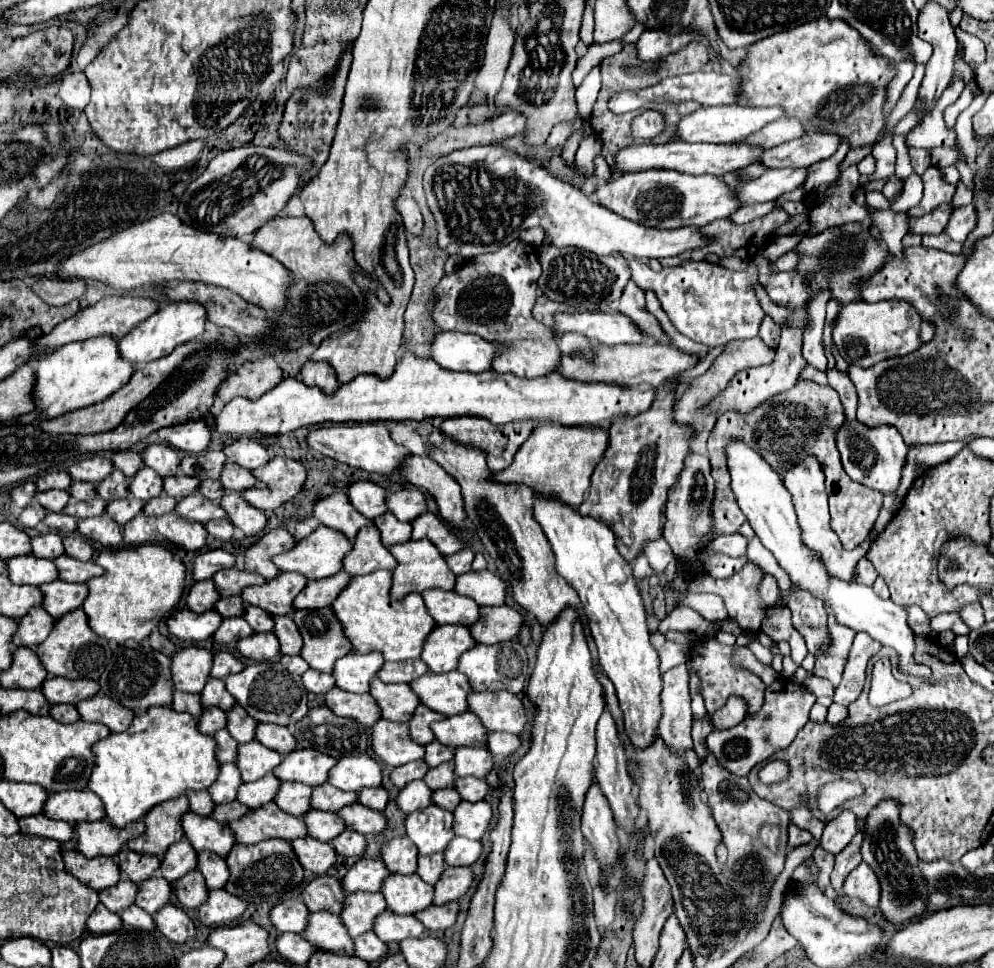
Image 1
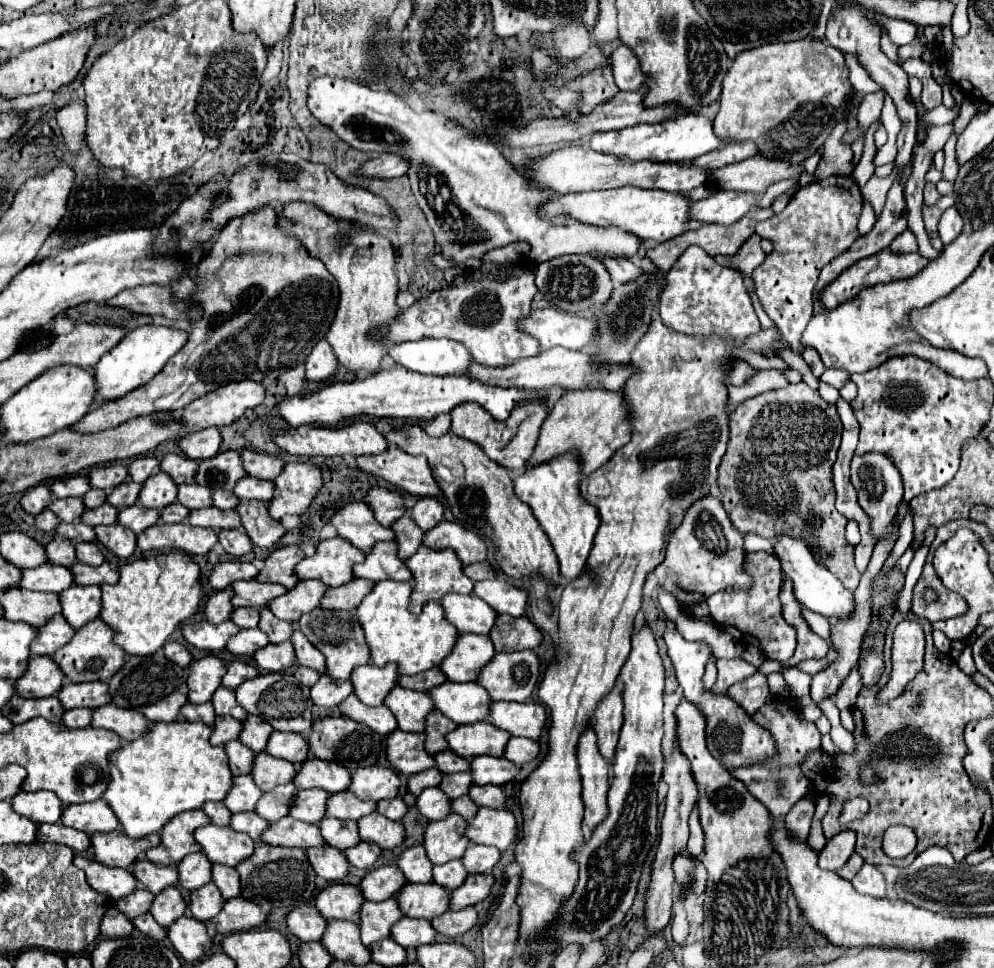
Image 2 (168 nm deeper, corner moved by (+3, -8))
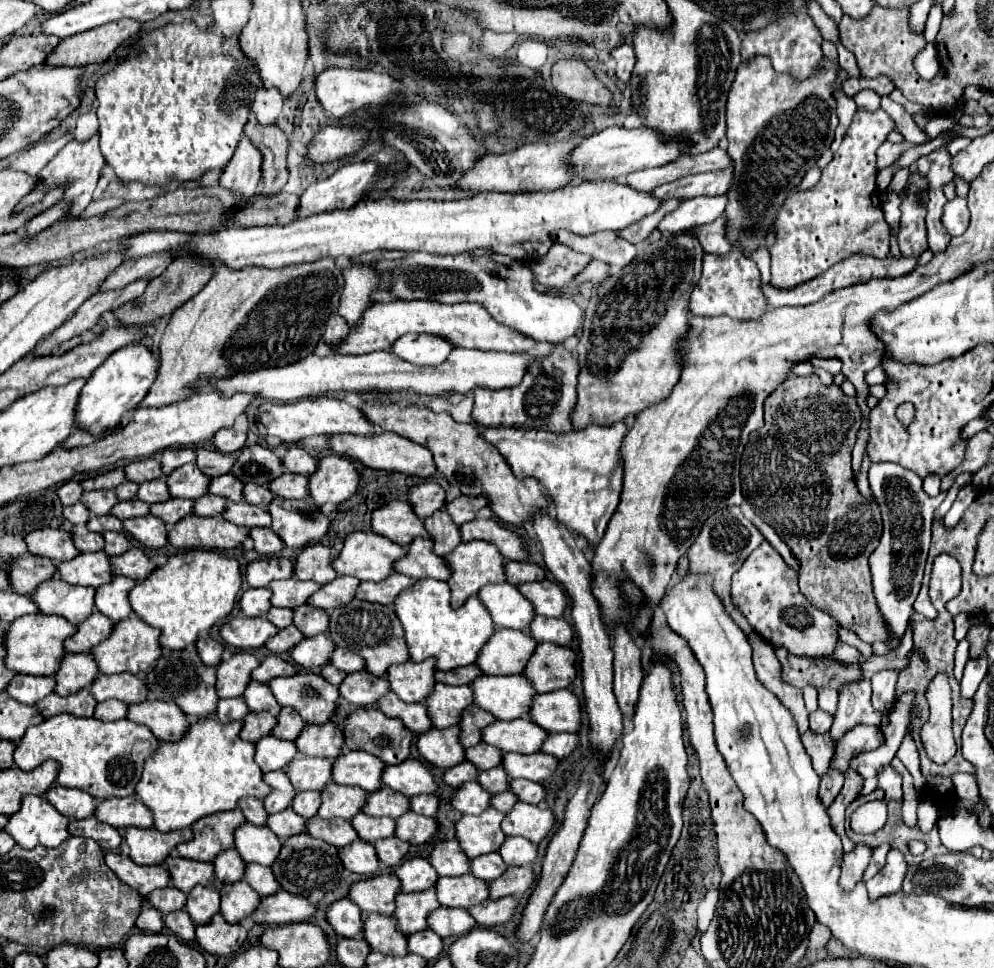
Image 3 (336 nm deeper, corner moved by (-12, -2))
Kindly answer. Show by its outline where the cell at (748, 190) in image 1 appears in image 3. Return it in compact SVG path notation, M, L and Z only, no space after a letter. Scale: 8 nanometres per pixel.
M700 196L700 198L684 200L674 212L664 216L658 230L678 234L678 232L690 230L694 226L714 222L716 218L720 218L724 214L726 204L728 204L726 196Z

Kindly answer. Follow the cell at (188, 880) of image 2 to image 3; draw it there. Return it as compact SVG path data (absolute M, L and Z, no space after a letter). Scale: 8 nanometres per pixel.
M234 848L224 850L224 854L218 854L212 860L212 866L214 866L216 882L222 882L222 884L238 882L244 876L244 860L240 858L240 854Z

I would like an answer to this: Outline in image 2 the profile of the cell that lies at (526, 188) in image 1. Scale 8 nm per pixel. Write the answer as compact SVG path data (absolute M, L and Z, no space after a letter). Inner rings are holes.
M323 76L309 84L307 108L323 126L331 128L355 150L389 152L407 158L411 192L435 234L435 244L445 256L457 262L481 258L487 250L517 240L531 244L535 264L565 254L599 252L607 256L631 256L641 244L637 236L617 232L617 228L589 228L567 216L559 216L557 220L541 218L541 204L547 202L549 192L529 188L525 178L503 158L495 144L473 136L461 126L445 126L445 116L415 112L393 92L373 90L367 84L357 84L347 78ZM447 186L451 190L449 198Z

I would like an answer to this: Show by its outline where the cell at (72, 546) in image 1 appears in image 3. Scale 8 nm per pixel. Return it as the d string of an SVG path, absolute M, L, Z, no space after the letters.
M104 532L102 536L104 536L104 552L108 552L108 556L124 554L130 548L130 542L122 532Z

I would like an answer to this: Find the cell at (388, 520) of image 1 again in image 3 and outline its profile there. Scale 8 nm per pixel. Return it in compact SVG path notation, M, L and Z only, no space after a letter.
M438 510L436 514L428 516L424 520L424 528L428 530L428 534L434 542L436 554L440 554L440 556L452 552L460 544L458 526L448 518L448 514L444 514L444 510Z

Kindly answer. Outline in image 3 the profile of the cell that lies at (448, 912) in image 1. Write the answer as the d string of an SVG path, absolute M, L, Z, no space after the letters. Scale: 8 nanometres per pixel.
M506 896L506 898L500 898L500 900L486 900L478 906L472 906L468 912L476 920L476 926L494 928L494 926L510 920L512 914L514 914L514 908L516 908L514 898Z

